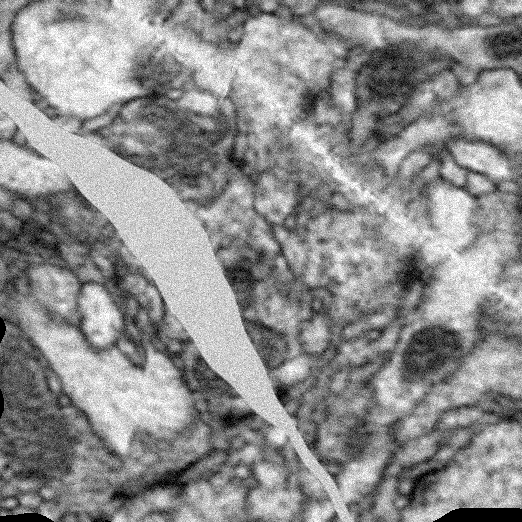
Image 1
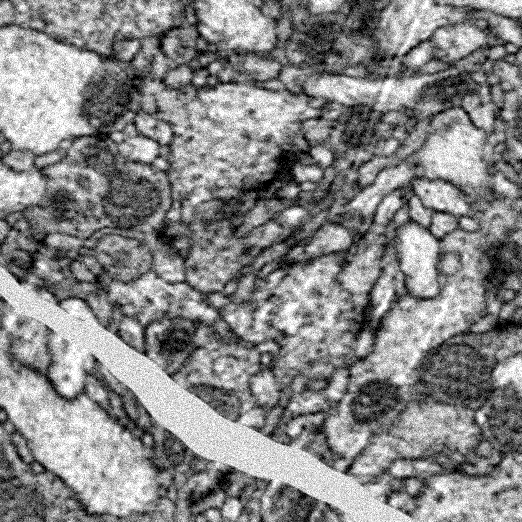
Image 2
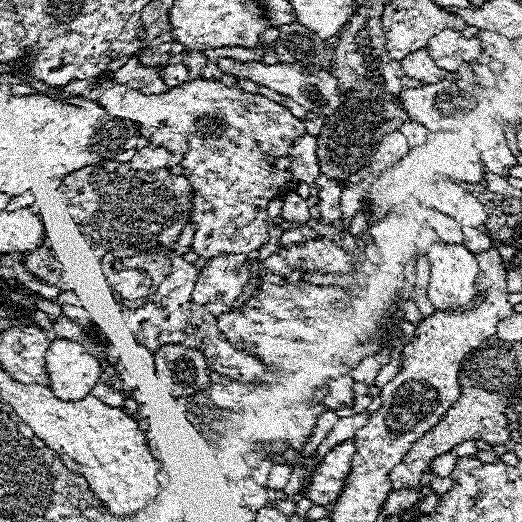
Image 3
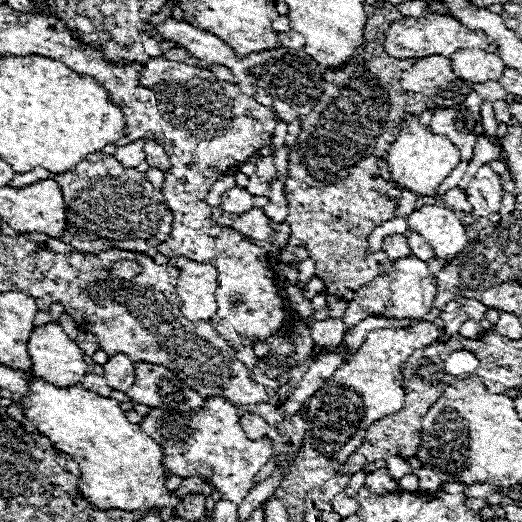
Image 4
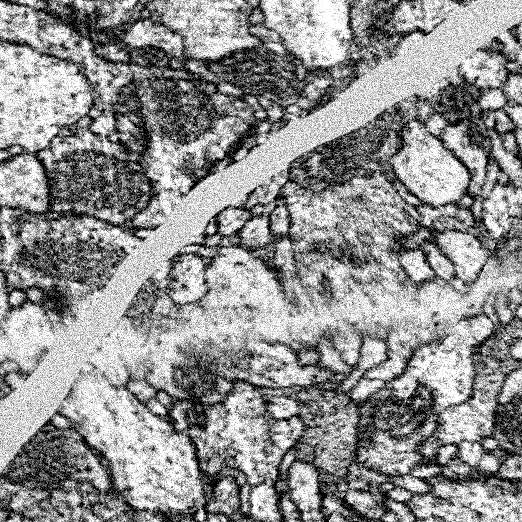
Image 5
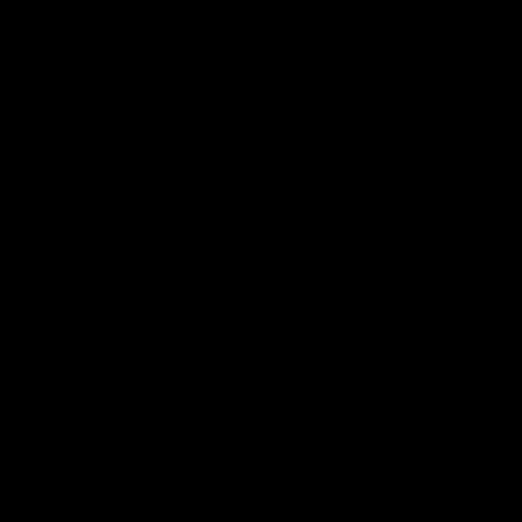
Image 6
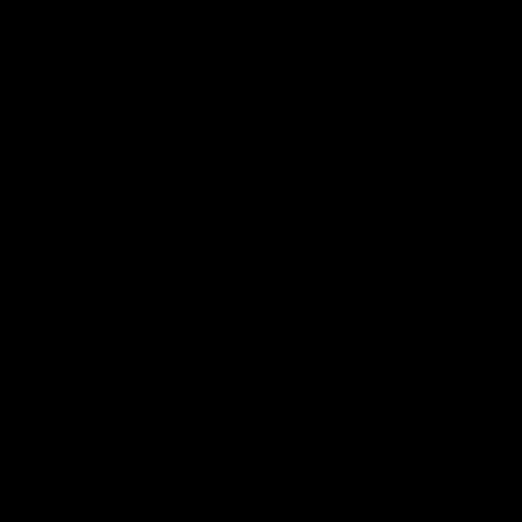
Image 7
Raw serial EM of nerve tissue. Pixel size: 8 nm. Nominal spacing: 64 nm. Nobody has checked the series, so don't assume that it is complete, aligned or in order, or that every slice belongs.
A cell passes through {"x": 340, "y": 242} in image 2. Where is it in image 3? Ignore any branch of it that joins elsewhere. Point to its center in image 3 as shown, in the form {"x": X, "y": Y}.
{"x": 314, "y": 255}

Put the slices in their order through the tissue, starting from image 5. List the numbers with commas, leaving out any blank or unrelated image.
5, 4, 3, 1, 2

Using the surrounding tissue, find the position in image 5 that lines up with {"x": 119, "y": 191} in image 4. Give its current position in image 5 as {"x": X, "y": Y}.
{"x": 94, "y": 162}

